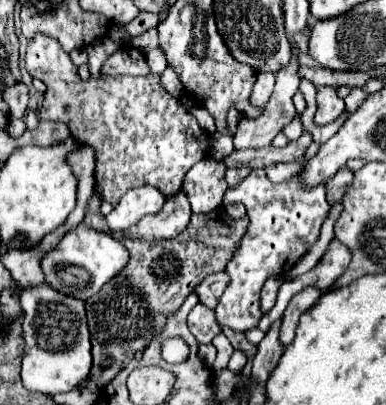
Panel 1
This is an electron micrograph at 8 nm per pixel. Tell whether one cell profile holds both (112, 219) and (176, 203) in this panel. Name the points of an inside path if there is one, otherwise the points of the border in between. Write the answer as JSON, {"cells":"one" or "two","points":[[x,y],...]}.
{"cells":"two","points":[[110,231],[128,230],[137,222],[142,221],[143,218],[158,214],[165,203],[166,197]]}

